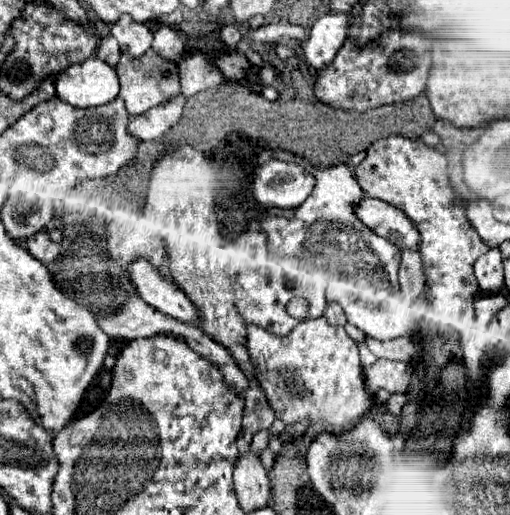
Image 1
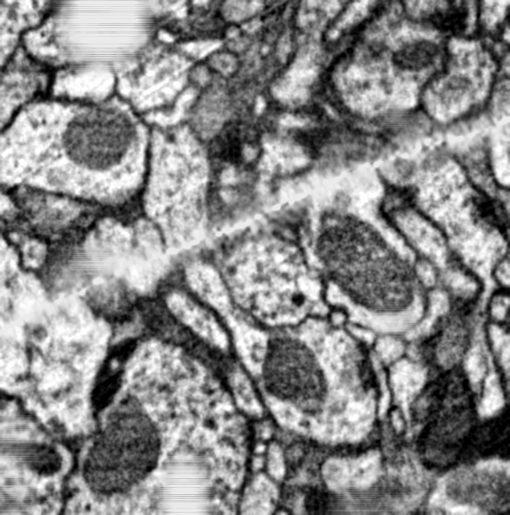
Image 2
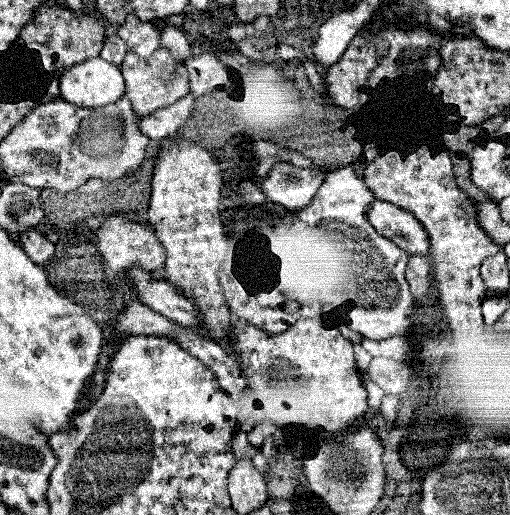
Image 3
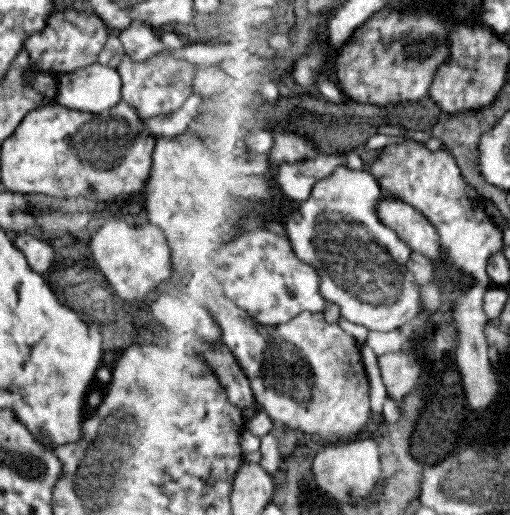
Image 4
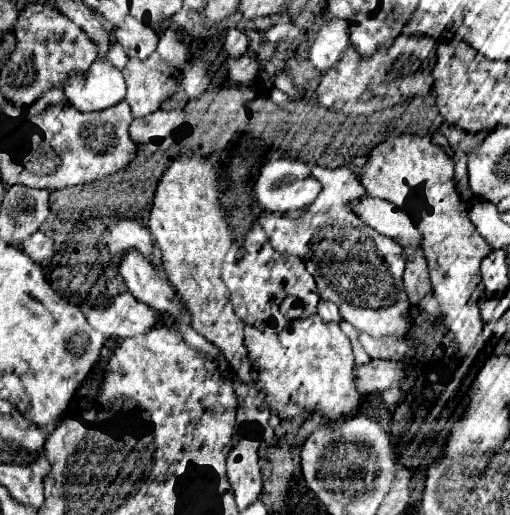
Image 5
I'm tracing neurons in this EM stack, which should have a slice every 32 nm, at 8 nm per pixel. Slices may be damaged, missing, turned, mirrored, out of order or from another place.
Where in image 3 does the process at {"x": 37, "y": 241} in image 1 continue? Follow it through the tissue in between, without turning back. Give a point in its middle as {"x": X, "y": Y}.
{"x": 36, "y": 245}

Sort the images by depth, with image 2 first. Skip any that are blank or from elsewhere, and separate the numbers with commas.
2, 4, 3, 1, 5

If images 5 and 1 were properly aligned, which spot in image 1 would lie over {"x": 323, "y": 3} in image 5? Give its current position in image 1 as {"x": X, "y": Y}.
{"x": 317, "y": 2}

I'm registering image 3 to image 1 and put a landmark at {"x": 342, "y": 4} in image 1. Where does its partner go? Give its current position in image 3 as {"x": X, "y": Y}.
{"x": 348, "y": 5}

